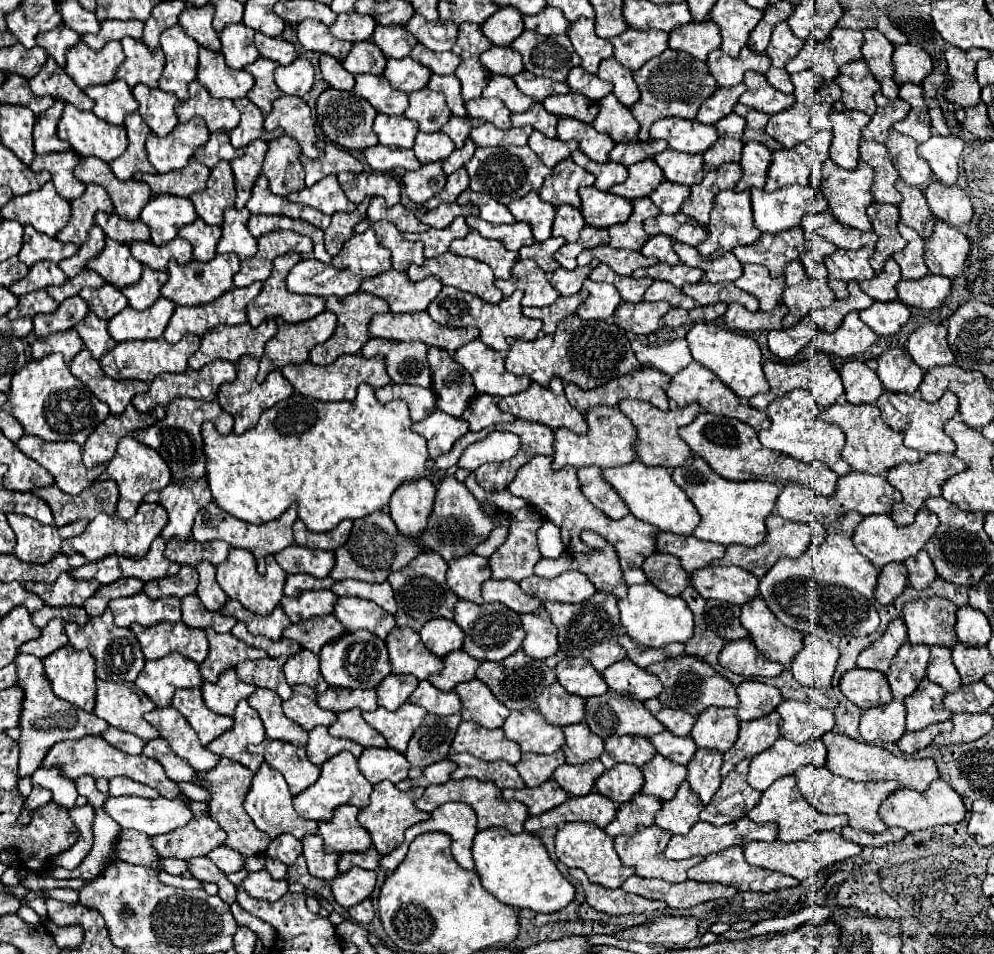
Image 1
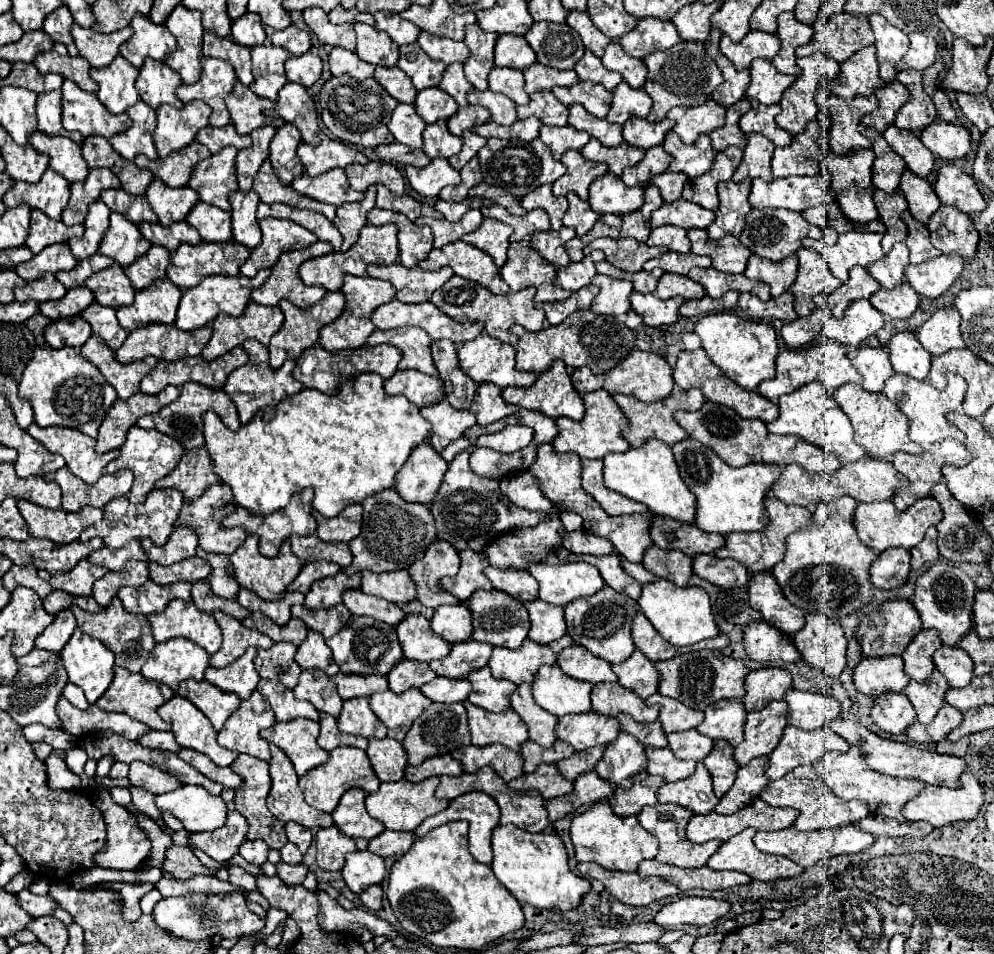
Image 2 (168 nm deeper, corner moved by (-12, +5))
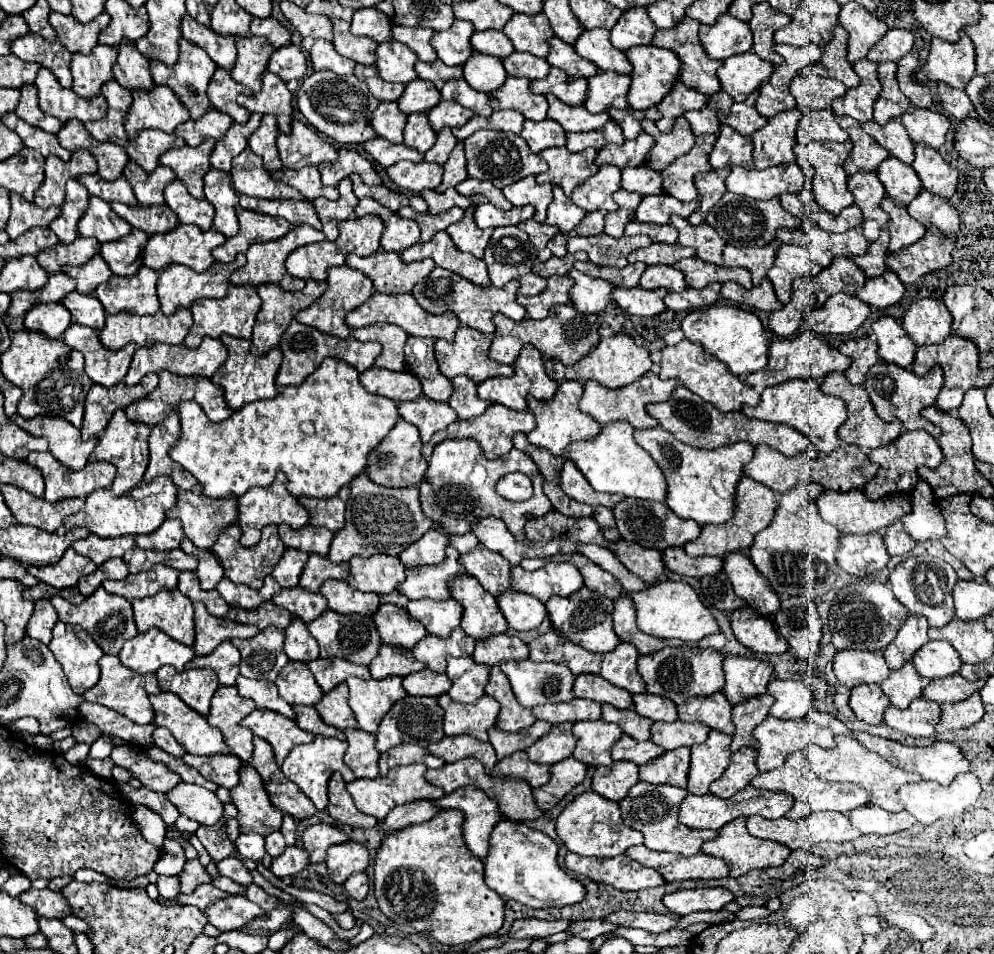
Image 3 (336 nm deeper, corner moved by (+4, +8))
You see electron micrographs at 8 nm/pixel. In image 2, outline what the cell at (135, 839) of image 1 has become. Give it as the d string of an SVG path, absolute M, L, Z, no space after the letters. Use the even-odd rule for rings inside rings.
M170 846L166 850L166 858L162 862L164 872L172 874L174 878L190 878L194 874L210 874L210 870L206 866L202 866L202 862L194 856L194 852L190 848L182 848L182 846Z

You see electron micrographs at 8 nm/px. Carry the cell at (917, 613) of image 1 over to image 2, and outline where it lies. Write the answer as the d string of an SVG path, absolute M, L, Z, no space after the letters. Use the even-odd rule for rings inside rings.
M936 562L916 580L916 592L912 596L912 606L922 618L922 628L934 628L940 632L940 640L946 646L956 646L964 634L972 628L972 602L976 586L952 562Z

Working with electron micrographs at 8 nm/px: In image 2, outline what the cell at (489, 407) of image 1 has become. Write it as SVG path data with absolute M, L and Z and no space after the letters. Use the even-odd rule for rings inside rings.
M480 384L474 396L474 402L470 406L470 412L476 414L480 426L486 426L496 420L502 420L504 416L516 414L516 410L520 408L504 402L500 388L496 384Z

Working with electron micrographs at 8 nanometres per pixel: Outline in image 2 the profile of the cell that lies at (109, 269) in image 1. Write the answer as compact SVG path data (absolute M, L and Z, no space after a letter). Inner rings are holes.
M110 214L108 234L102 238L98 252L118 262L122 268L136 262L150 250L150 242L144 240L138 226L128 222L122 214Z

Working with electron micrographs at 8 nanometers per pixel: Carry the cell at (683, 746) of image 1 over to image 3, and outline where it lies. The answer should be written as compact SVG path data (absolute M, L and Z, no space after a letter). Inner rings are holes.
M656 721L650 729L650 739L660 745L662 749L676 749L676 747L692 747L694 743L702 743L710 733L710 727L704 723L664 723Z

